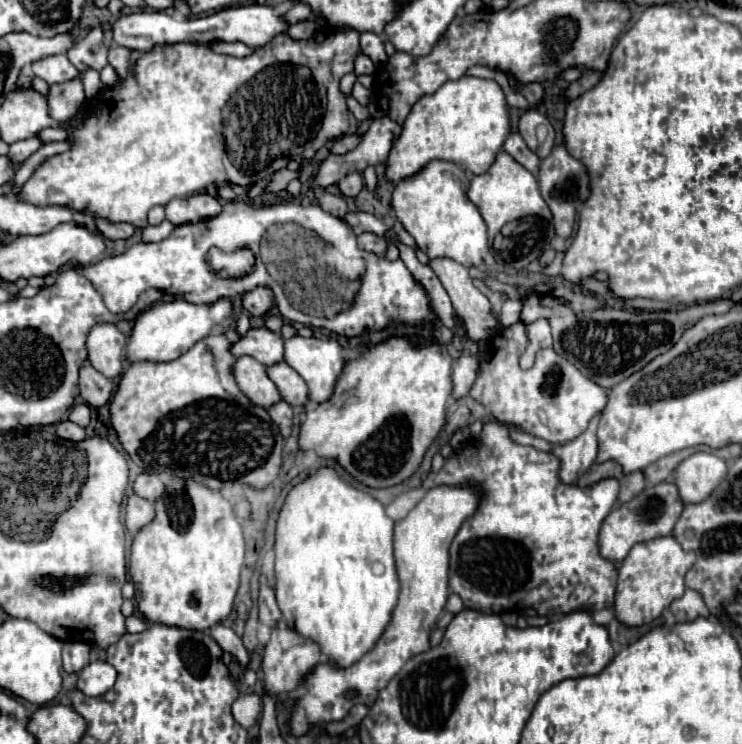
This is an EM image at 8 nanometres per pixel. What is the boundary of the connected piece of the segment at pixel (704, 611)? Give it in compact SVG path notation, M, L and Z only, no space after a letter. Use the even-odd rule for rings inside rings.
M686 590L682 598L674 600L670 604L670 612L674 614L676 622L690 622L690 620L696 620L696 618L708 618L708 608L704 604L704 598L698 594L698 592L692 592L692 590Z

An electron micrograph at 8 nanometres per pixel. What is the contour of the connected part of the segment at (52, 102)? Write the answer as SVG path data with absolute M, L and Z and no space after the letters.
M80 80L52 84L46 94L48 114L59 122L65 122L81 110L85 100Z

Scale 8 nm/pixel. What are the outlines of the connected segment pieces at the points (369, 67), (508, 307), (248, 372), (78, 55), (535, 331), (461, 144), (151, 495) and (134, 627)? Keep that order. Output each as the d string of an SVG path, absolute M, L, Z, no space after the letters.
M360 54L360 56L356 58L356 64L354 64L354 66L356 66L356 68L354 68L354 74L356 74L356 76L360 76L360 74L374 74L374 72L376 72L372 60L370 60L368 56L364 56L364 54Z
M506 300L500 312L500 324L502 328L508 328L512 324L516 324L520 320L520 310L522 310L522 302L520 300Z
M240 356L234 360L234 380L238 388L256 404L262 408L268 408L270 404L280 400L280 392L274 386L274 382L266 376L264 364L254 360L252 356Z
M94 28L90 30L82 42L78 42L74 48L70 48L66 52L68 60L80 70L80 72L86 72L88 68L94 68L94 70L102 70L108 60L106 60L106 54L108 54L108 48L104 48L102 44L102 30L100 28Z
M536 320L534 324L526 326L528 330L528 346L524 352L524 368L530 368L534 364L534 354L540 348L546 348L552 344L552 336L550 336L550 324L548 320Z
M462 76L456 82L442 84L434 94L422 96L410 110L408 118L402 124L402 134L392 146L392 152L386 160L386 178L392 182L400 182L404 178L410 178L418 174L428 162L432 160L448 160L458 164L470 174L484 174L490 164L494 162L496 154L500 152L506 136L510 132L508 114L506 114L506 100L502 94L502 88L494 80L482 80L474 76Z
M142 472L142 474L136 476L136 480L134 480L134 484L132 484L132 490L134 490L138 496L154 502L154 500L164 492L164 484L160 482L160 478L158 478L156 474Z
M130 616L126 618L126 628L128 632L144 632L148 628L148 620L142 616Z

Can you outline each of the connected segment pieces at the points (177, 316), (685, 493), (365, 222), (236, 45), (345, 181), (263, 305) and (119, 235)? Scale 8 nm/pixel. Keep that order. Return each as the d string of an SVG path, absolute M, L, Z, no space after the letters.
M186 300L158 302L144 310L132 326L132 332L126 342L126 360L128 362L170 362L180 354L190 350L198 340L202 340L208 330L216 324L222 324L232 316L230 300L218 300L210 306L190 304Z
M694 452L674 470L674 484L684 504L702 502L724 478L726 462L710 452Z
M348 212L344 221L356 235L368 231L384 238L387 231L387 227L382 220L366 212Z
M218 42L218 44L212 44L212 50L220 52L220 54L230 54L236 58L244 58L244 56L252 54L252 50L242 42Z
M352 172L338 182L338 190L346 198L354 198L362 188L364 188L364 184L362 184L362 176L358 172Z
M258 286L242 296L242 308L252 316L264 316L270 310L270 306L274 304L272 300L274 300L272 290Z
M96 220L100 232L106 234L110 240L128 240L136 234L136 228L132 224L110 224L106 220Z

